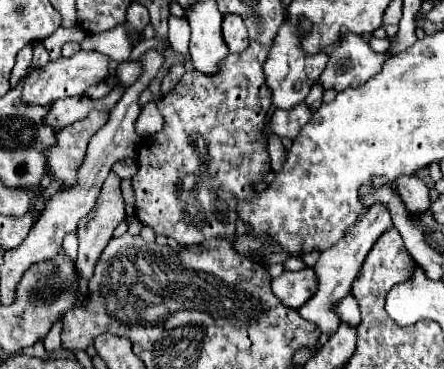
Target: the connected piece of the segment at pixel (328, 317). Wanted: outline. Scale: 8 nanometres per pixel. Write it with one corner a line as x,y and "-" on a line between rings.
373,205
359,221
357,225
345,235
345,239
341,239
341,243
329,247
327,251
321,253
317,265
313,267
315,275
317,275
317,293
313,293
313,297
303,305
299,307
299,315
311,323
315,323
321,333
327,333
329,337
337,333
337,327
341,323
337,311
335,311
335,305
351,291
351,283
355,279
355,275
359,273
367,253
371,251
371,247
375,245
375,241
387,231
391,229
391,217
389,217
389,211
383,207
383,205

